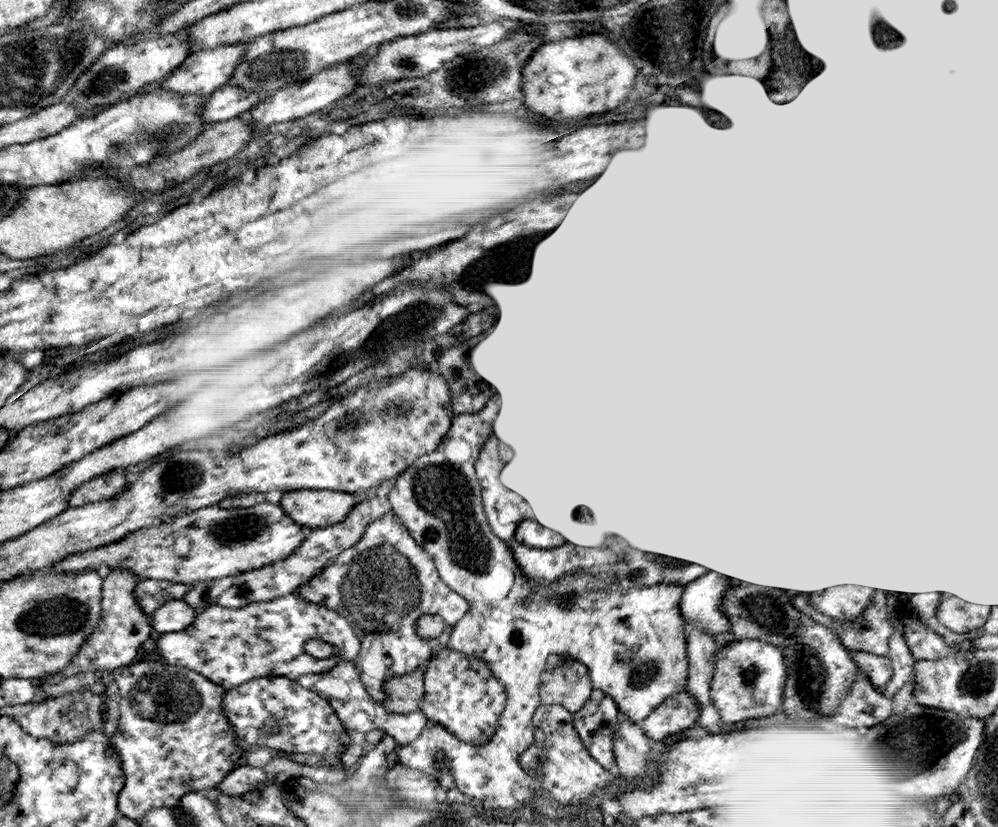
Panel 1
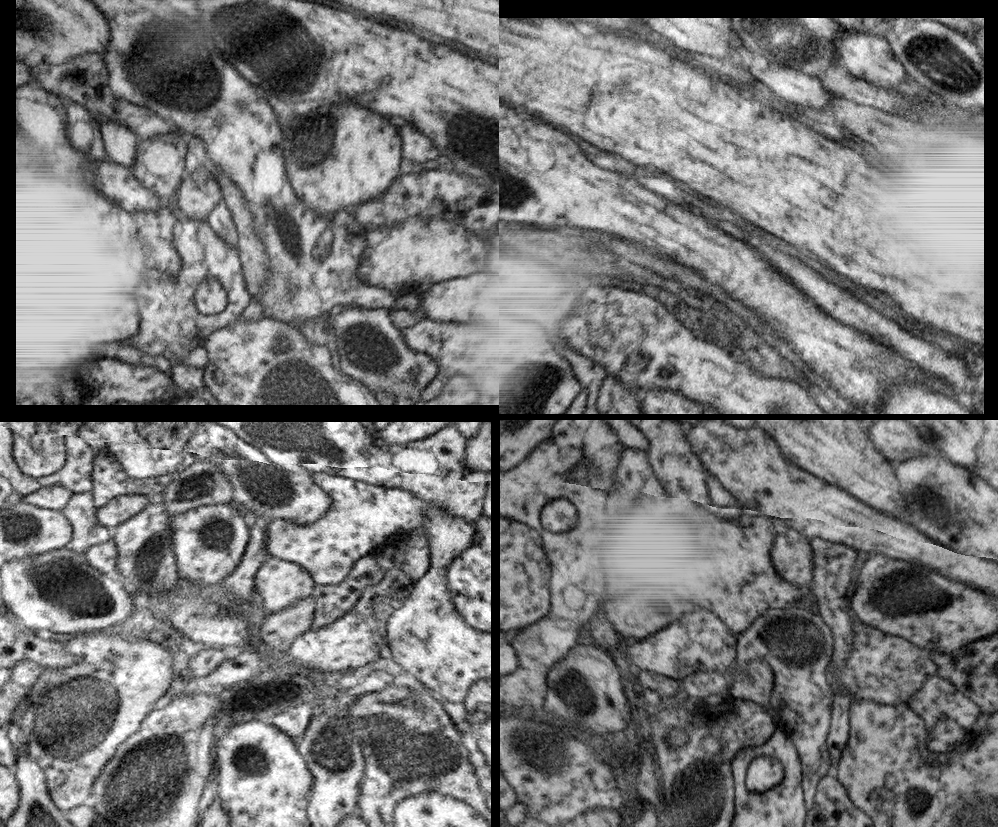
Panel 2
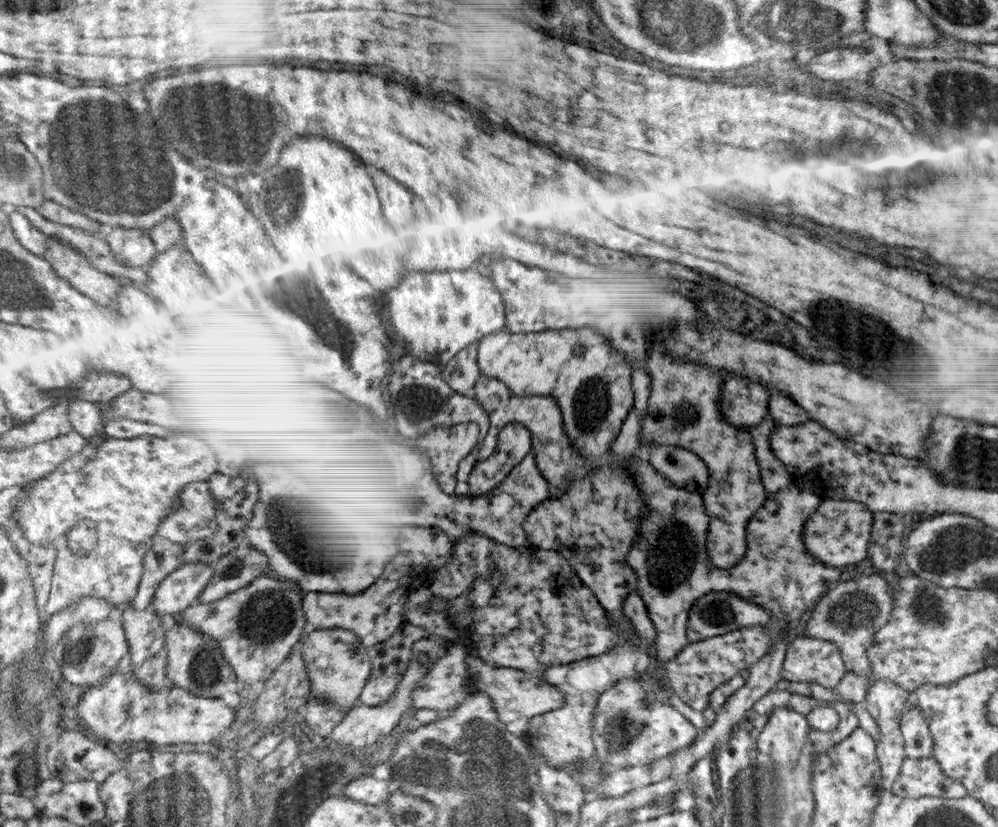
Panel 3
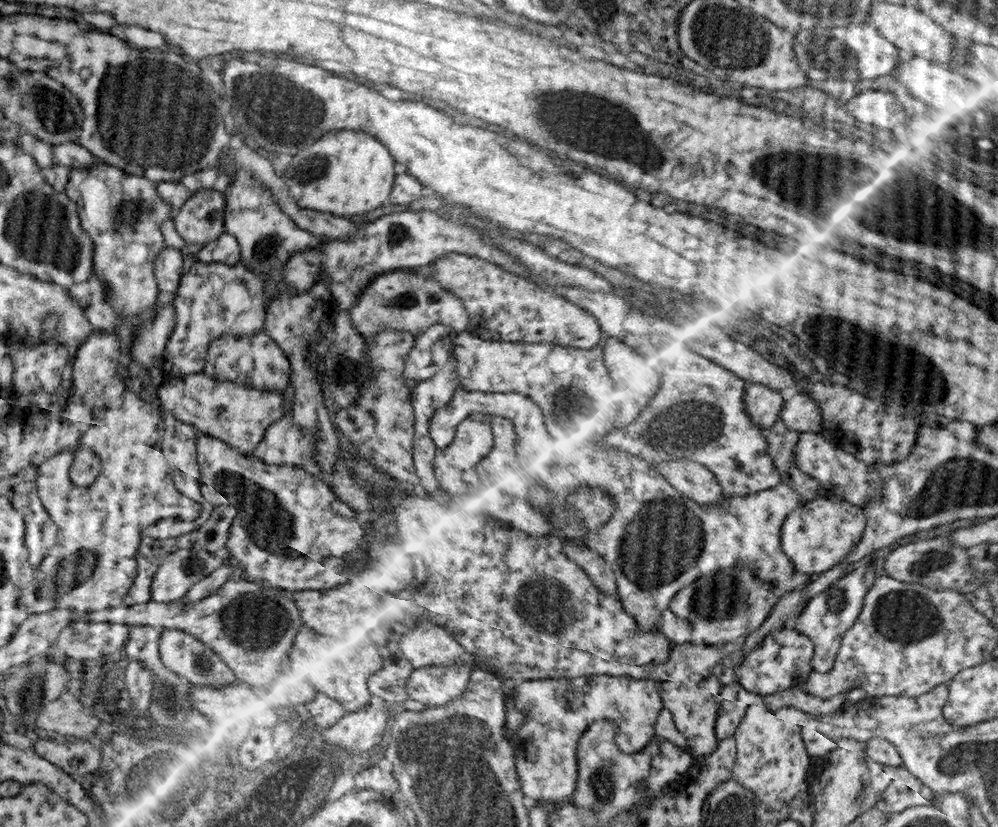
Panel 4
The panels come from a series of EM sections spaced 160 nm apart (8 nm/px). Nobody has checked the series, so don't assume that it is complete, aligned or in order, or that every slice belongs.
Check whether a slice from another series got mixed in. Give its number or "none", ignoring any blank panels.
none

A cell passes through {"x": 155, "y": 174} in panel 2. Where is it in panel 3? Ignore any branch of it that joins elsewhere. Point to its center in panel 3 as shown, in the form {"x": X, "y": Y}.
{"x": 131, "y": 247}

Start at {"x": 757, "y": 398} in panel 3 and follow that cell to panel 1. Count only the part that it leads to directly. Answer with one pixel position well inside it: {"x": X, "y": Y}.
{"x": 315, "y": 509}

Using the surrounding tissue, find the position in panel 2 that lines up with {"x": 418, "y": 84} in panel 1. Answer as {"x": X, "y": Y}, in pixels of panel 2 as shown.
{"x": 629, "y": 22}

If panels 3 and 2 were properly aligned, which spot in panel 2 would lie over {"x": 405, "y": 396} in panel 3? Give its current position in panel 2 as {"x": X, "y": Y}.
{"x": 347, "y": 330}

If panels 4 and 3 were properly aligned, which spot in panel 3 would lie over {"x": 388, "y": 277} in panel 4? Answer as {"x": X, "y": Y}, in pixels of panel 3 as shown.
{"x": 430, "y": 293}

